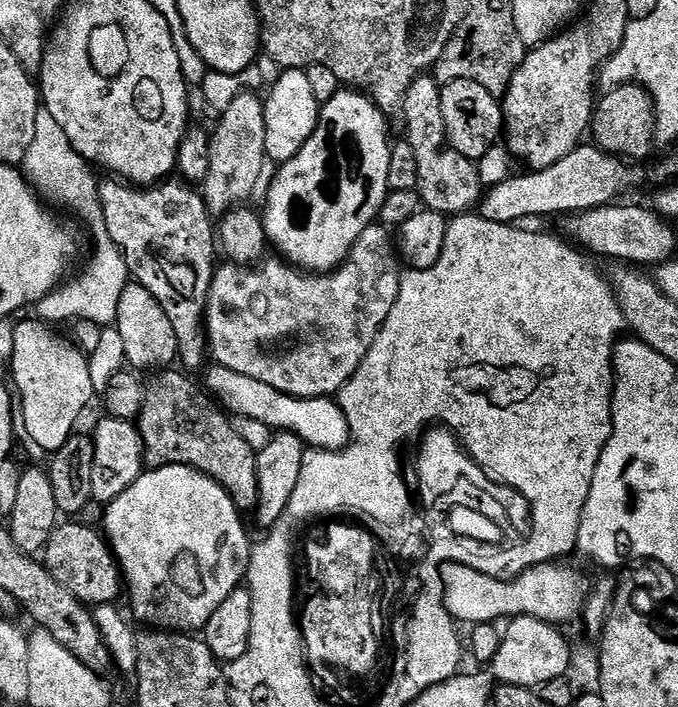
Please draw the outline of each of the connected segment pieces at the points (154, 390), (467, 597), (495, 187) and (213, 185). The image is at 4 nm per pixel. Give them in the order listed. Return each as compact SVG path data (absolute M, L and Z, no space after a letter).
M164 370L153 375L144 389L138 427L144 443L144 463L149 469L181 464L218 482L242 514L256 511L258 466L256 452L234 431L231 419L207 395L199 396L183 371Z
M556 562L536 565L512 580L496 580L470 566L447 563L439 571L445 609L456 622L465 620L468 626L501 622L504 619L507 621L509 618L541 620L557 626L565 626L571 620L579 621L584 607L585 589L580 589L570 569L559 566Z
M581 146L575 148L570 154L566 154L566 158L562 158L562 162L554 162L554 166L546 166L539 170L528 170L523 174L525 176L509 175L508 179L491 185L485 191L479 205L478 214L482 218L486 218L490 222L498 222L499 224L515 224L528 222L531 216L556 216L555 218L563 218L573 212L585 212L586 210L594 210L601 208L607 204L619 201L620 196L627 188L632 188L636 184L635 167L629 166L618 156L610 156L602 149L595 146Z
M243 92L230 102L225 112L219 113L216 129L211 129L209 142L209 170L206 172L202 183L202 195L208 211L213 217L219 218L232 208L243 205L244 200L256 188L260 175L264 172L266 165L266 114L264 113L264 100L255 92Z

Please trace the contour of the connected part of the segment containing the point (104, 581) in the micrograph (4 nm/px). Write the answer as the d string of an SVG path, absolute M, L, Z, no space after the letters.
M60 522L50 534L48 544L42 553L42 563L48 572L73 596L79 604L99 606L102 604L115 605L116 599L122 596L122 573L116 563L116 555L108 545L107 539L99 531L96 532L88 524L80 522Z

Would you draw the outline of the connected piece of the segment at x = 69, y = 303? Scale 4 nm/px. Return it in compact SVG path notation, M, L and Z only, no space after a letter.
M43 106L38 112L34 137L30 142L30 150L26 152L22 171L25 180L38 196L74 212L90 230L95 244L92 258L87 262L82 274L72 281L69 279L46 298L40 299L34 306L35 317L52 326L58 326L60 322L68 324L84 319L96 323L101 328L113 327L117 320L120 294L130 282L128 267L121 258L121 252L110 242L106 231L106 220L97 197L100 184L94 176L95 171L73 150L58 122Z

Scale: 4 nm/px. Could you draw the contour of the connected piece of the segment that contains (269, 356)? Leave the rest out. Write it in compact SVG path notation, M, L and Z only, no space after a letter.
M373 222L369 228L362 230L358 242L350 250L350 254L344 259L344 263L332 272L313 274L303 271L283 259L265 259L255 266L241 266L231 262L217 267L212 274L212 285L208 291L208 311L206 313L206 348L217 365L228 368L234 374L246 374L246 378L255 378L257 382L266 382L266 386L274 386L282 394L290 394L298 399L318 398L319 396L335 397L340 387L348 381L353 374L360 369L360 363L366 358L374 338L380 332L380 327L390 318L390 310L394 310L394 302L398 302L398 290L400 289L400 277L402 264L398 259L394 236L389 229L379 222Z

